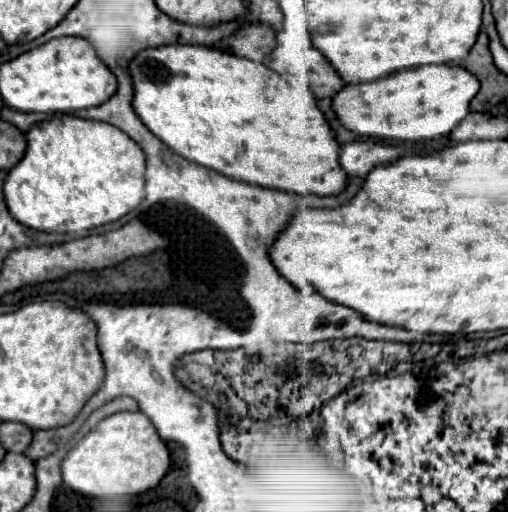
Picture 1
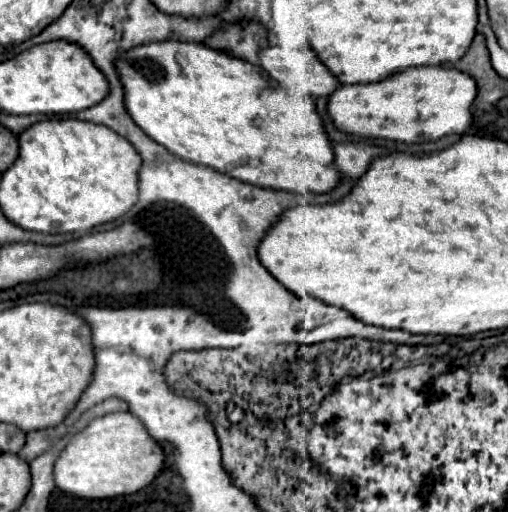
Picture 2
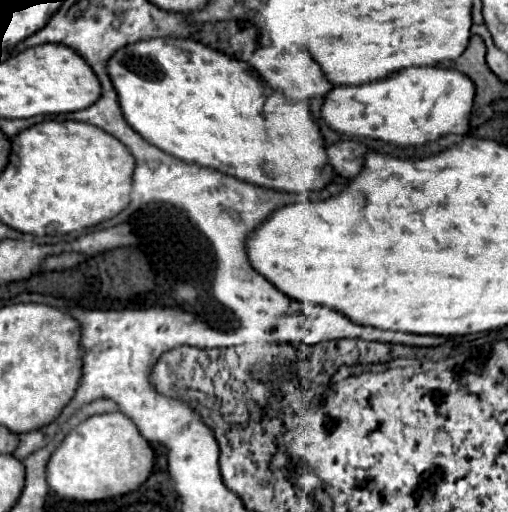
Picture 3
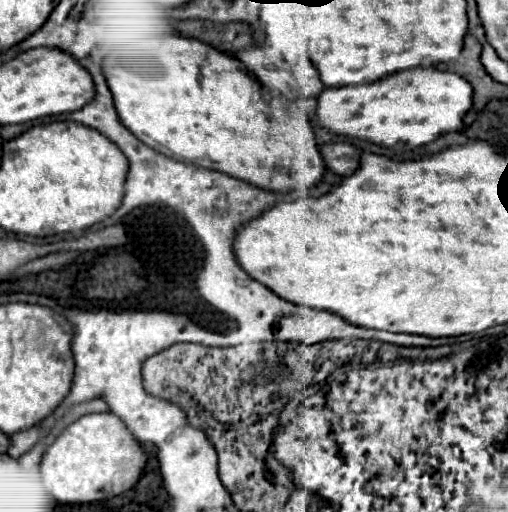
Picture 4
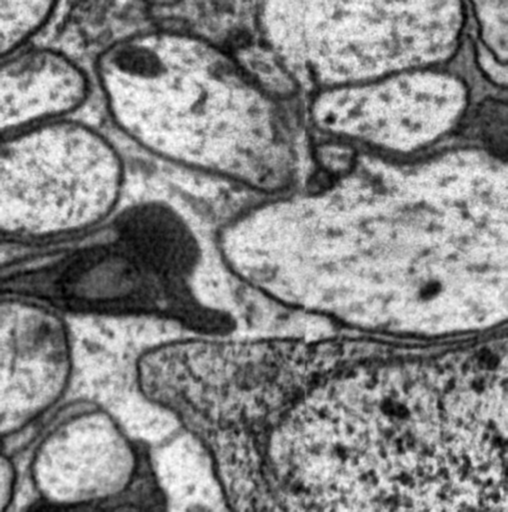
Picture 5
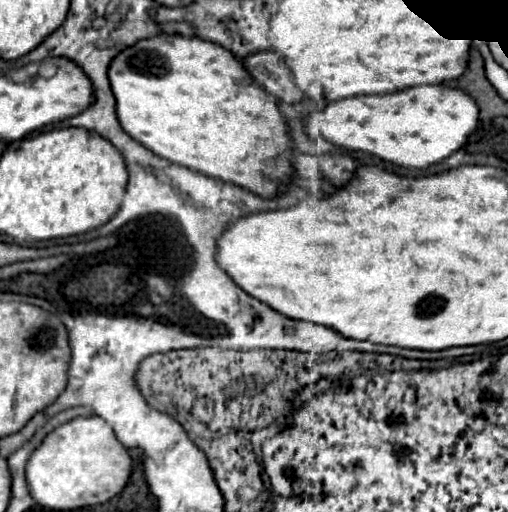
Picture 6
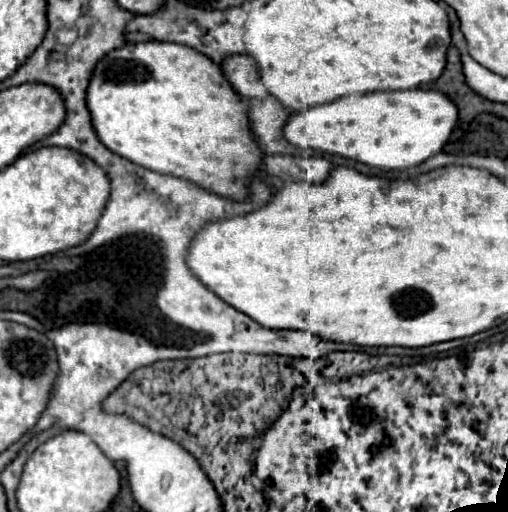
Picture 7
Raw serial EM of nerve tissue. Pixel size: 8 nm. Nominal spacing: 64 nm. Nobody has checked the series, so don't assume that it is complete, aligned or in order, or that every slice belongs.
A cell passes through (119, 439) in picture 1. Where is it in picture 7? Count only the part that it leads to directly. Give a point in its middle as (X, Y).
(67, 480)

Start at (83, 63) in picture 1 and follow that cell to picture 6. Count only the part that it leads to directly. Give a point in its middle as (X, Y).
(16, 103)

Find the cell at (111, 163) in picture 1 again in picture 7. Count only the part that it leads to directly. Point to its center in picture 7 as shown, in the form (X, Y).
(50, 200)

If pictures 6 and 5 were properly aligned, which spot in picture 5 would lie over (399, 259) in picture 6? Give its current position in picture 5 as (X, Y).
(390, 246)

